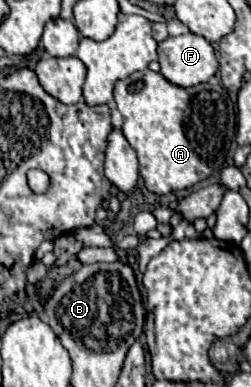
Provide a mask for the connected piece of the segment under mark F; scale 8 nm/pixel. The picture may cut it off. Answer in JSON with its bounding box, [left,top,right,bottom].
[157,33,219,87]

